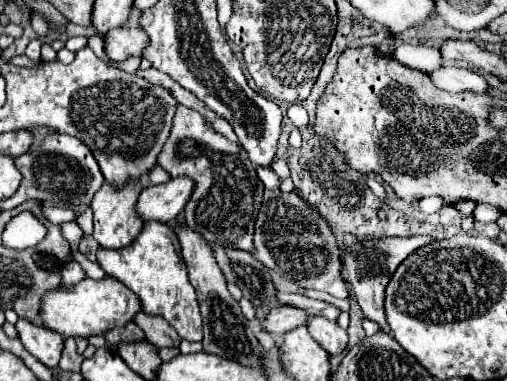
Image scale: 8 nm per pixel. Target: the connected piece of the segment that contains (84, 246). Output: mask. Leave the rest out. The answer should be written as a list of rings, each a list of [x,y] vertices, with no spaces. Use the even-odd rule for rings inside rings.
[[[85,237],[85,239],[81,239],[81,243],[79,243],[79,251],[85,253],[89,261],[95,261],[95,251],[97,251],[97,247],[99,247],[99,245],[97,245],[97,241],[95,241],[93,237]]]

